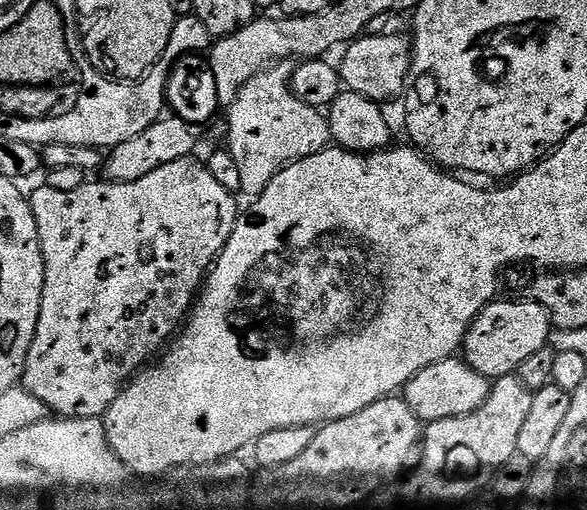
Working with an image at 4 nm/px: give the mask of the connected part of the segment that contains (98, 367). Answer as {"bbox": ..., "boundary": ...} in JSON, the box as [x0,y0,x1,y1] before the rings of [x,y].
{"bbox":[21,157,241,418],"boundary":[[[186,157],[177,159],[177,163],[165,163],[165,167],[157,167],[157,171],[149,171],[145,179],[137,179],[133,183],[100,179],[92,185],[90,182],[77,187],[77,191],[53,191],[40,187],[35,194],[30,194],[31,210],[37,223],[45,263],[45,287],[41,299],[41,315],[37,319],[37,331],[29,347],[29,355],[25,359],[21,384],[33,395],[37,395],[37,399],[41,399],[41,403],[45,403],[52,414],[59,417],[102,418],[128,381],[176,336],[177,330],[184,324],[185,318],[196,304],[197,294],[209,270],[219,258],[219,252],[225,247],[225,243],[229,243],[233,235],[233,227],[241,216],[241,208],[239,209],[238,203],[235,202],[238,201],[236,194],[225,191],[225,187],[221,187],[221,183],[213,179],[206,164],[202,160],[195,160]]]}

